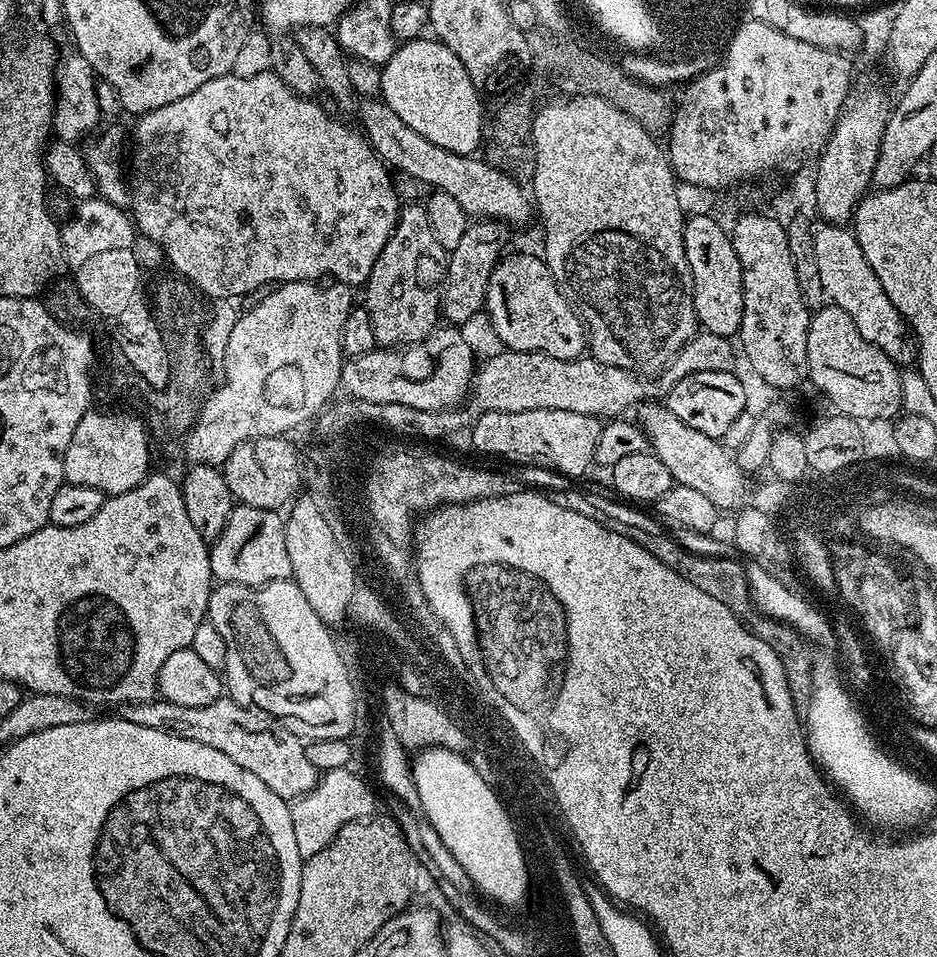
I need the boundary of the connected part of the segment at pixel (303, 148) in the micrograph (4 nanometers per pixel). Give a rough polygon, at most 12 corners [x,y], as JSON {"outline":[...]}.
{"outline":[[273,71],[135,121],[130,215],[219,300],[367,285],[402,202]]}

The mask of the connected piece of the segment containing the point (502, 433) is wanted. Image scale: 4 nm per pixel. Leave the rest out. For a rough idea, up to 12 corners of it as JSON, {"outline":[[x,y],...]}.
{"outline":[[570,410],[482,414],[473,446],[492,456],[593,467],[597,417]]}

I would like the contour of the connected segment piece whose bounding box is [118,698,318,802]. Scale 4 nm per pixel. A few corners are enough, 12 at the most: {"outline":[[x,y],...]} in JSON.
{"outline":[[231,698],[122,704],[119,719],[202,742],[295,802],[305,741]]}

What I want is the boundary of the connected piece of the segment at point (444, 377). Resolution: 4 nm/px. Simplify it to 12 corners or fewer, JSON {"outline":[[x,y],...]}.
{"outline":[[456,326],[399,352],[349,356],[351,399],[440,410],[478,367]]}

